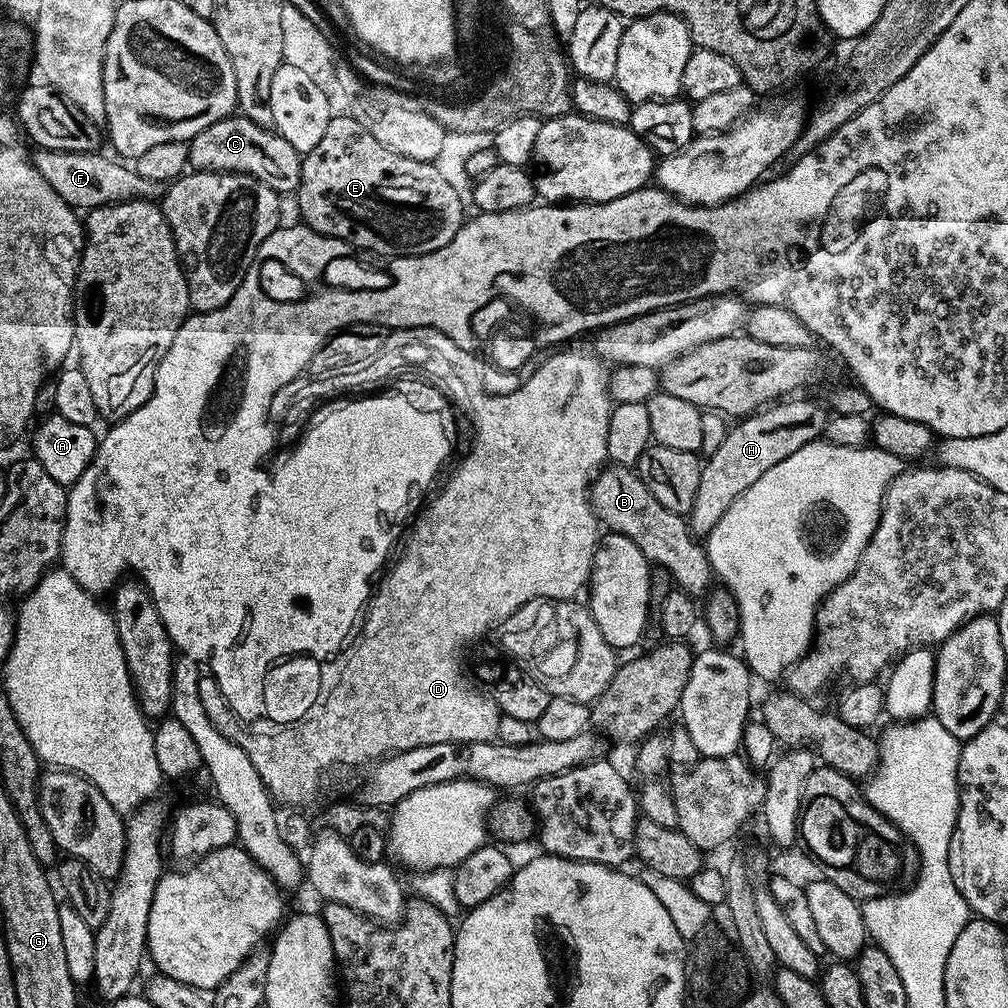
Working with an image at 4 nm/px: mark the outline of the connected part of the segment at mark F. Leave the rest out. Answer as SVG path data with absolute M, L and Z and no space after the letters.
M36 148L33 153L30 159L38 174L42 174L42 178L54 186L54 194L58 194L58 198L77 210L101 208L103 204L120 204L124 200L155 201L164 195L165 185L159 179L143 177L136 172L135 167L128 165L127 168L124 165L127 163L111 155L108 157L100 152L63 152L45 148Z

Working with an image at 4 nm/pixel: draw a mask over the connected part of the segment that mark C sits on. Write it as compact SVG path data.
M233 114L206 126L193 140L187 141L188 163L201 172L241 172L258 178L266 186L281 194L295 193L300 187L301 153L286 142L271 127L250 122L250 118Z

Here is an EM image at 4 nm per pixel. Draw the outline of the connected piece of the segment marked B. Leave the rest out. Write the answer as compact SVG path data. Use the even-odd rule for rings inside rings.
M622 464L605 467L592 481L590 495L597 521L607 531L630 538L649 562L667 570L671 583L679 591L700 598L713 587L714 573L705 545L692 535L687 519L666 510L666 506L650 494L642 478L631 467Z

